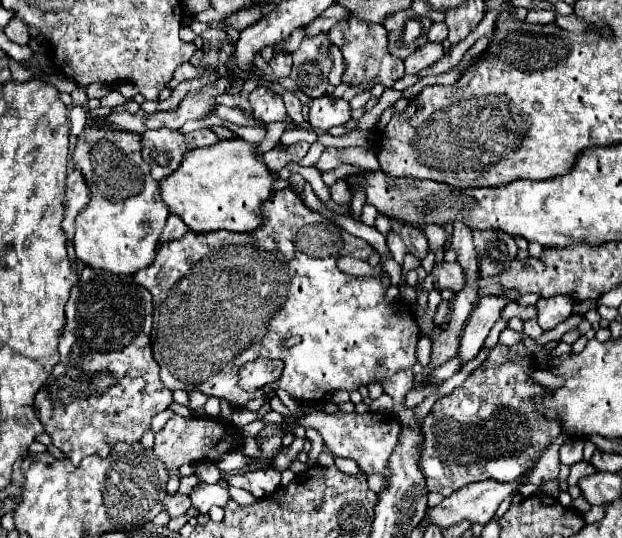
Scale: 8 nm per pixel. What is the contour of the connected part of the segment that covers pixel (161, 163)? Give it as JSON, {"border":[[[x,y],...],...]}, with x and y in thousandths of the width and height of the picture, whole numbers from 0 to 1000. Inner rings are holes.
{"border":[[[236,242],[230,257],[243,260],[243,275],[230,275],[230,297],[243,309],[243,327],[249,335],[272,327],[301,283],[294,249],[285,242]]]}

